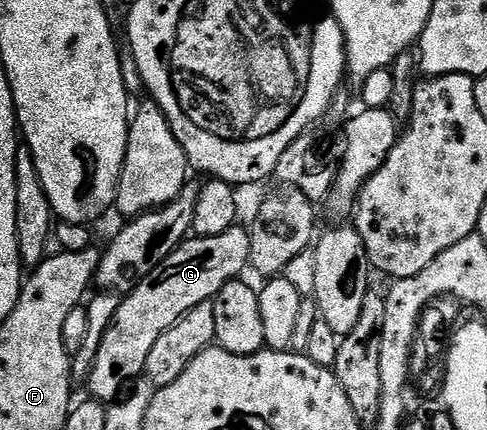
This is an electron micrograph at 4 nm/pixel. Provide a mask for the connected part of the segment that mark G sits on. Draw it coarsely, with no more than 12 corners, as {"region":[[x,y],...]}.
{"region":[[249,228],[189,237],[121,298],[86,380],[112,401],[154,341],[249,270]]}

